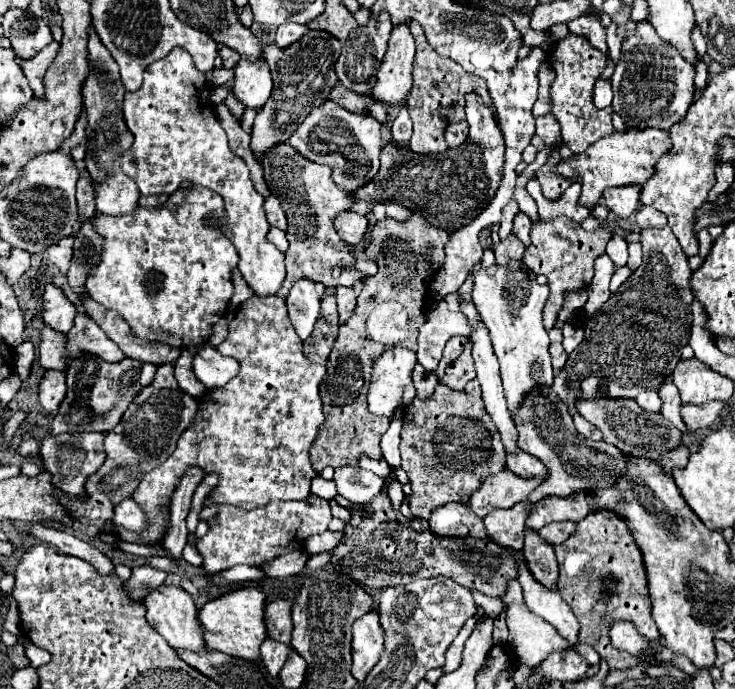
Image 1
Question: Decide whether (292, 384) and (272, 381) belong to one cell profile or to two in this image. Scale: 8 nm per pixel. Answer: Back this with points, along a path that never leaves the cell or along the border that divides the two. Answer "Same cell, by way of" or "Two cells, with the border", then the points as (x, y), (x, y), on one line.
Same cell, by way of (283, 381)

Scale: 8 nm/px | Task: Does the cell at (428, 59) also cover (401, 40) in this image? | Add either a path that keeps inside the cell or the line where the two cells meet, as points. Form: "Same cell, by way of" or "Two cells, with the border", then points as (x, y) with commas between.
Two cells, with the border (406, 24), (409, 26), (411, 35), (413, 35), (416, 43), (412, 72), (414, 85), (406, 103)

